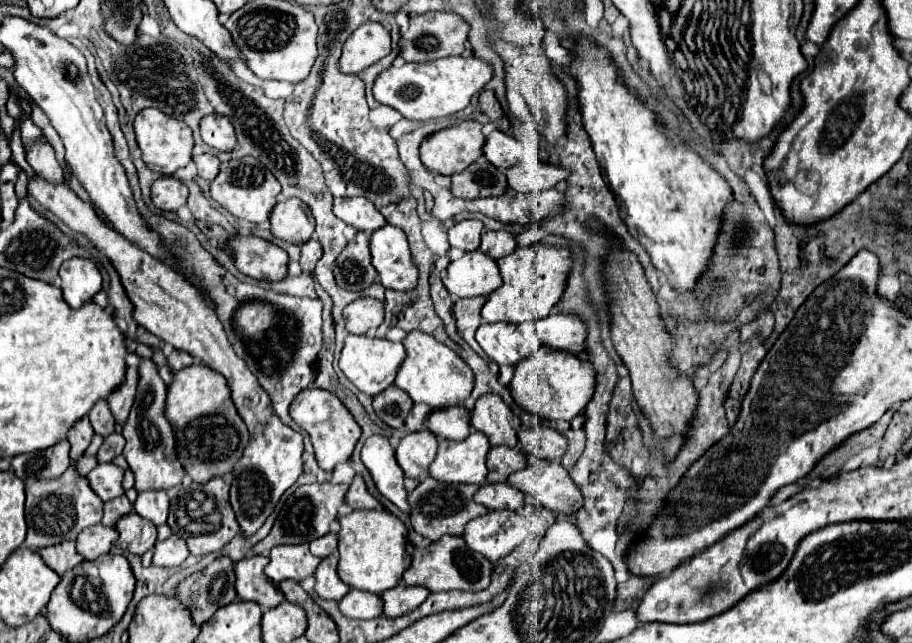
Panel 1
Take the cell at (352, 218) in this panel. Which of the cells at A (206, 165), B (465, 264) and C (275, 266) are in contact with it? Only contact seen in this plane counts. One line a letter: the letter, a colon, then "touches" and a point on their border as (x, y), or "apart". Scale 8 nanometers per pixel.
A: apart
B: apart
C: apart

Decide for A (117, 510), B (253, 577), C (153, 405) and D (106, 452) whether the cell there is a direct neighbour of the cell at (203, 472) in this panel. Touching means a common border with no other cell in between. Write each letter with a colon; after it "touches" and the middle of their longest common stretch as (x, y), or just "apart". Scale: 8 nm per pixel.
A: apart
B: apart
C: touches (173, 432)
D: apart

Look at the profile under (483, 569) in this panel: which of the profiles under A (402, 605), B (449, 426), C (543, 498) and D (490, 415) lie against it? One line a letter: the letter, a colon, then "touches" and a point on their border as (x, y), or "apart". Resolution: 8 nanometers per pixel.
A: touches (415, 585)
B: apart
C: apart
D: apart

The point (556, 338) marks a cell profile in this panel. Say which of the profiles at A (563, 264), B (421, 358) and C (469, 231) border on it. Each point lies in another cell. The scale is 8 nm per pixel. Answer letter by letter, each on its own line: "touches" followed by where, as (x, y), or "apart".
A: touches (546, 316)
B: apart
C: apart

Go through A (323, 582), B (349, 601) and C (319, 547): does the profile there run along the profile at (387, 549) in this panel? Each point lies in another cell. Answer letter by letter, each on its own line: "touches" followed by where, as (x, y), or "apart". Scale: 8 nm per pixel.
A: touches (338, 574)
B: touches (366, 591)
C: touches (337, 543)

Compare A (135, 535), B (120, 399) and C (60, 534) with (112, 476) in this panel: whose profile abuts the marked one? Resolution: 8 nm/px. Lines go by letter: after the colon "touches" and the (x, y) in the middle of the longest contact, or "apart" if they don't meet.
A: apart
B: apart
C: touches (94, 490)

